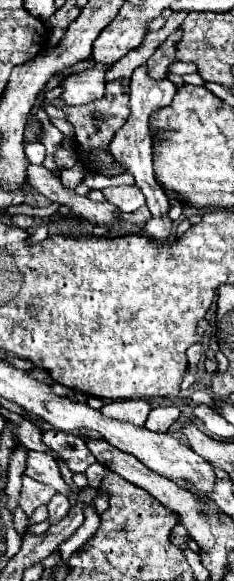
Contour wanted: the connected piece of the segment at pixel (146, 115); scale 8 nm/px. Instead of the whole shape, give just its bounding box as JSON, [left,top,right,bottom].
[108,66,176,218]

